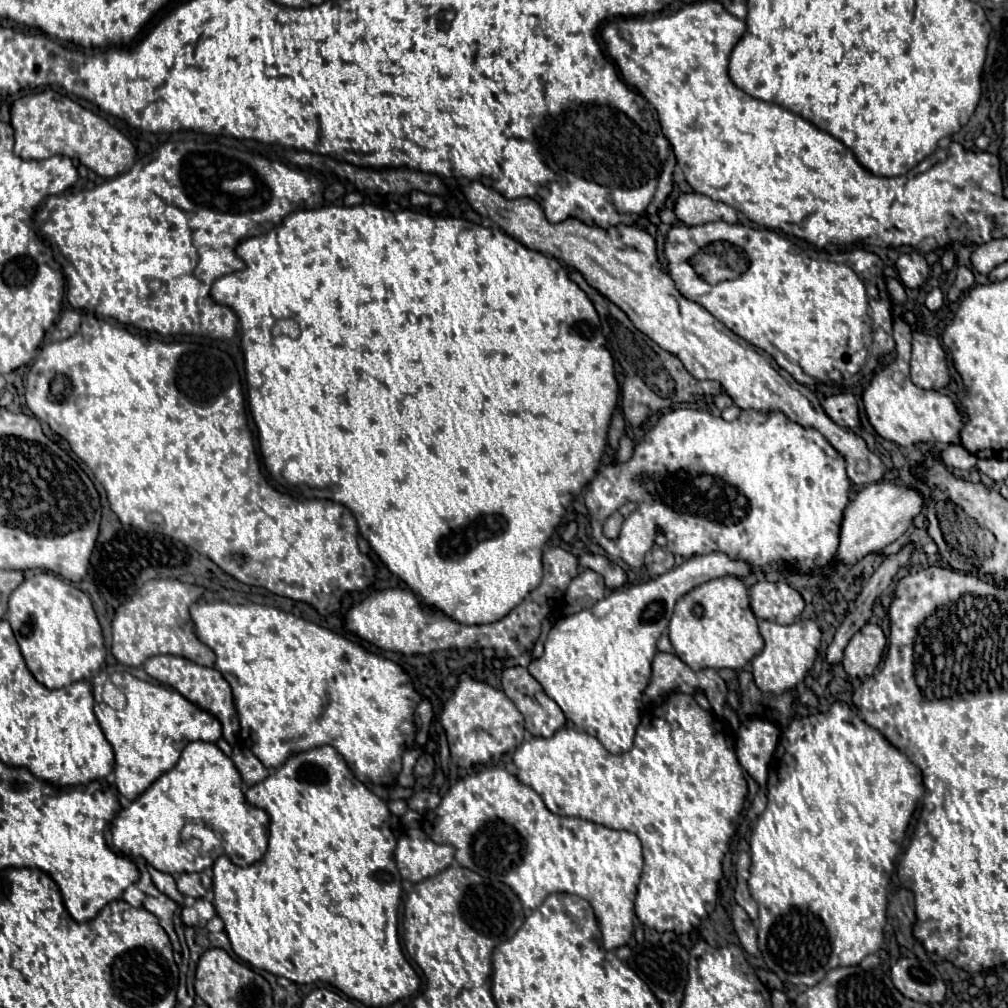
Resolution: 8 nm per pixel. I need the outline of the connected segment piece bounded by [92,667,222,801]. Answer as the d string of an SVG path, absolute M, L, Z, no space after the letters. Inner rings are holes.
M114 667L102 669L92 679L92 685L96 701L94 705L96 719L100 721L100 727L116 755L114 765L116 787L120 795L130 801L142 795L142 791L146 791L146 787L150 787L150 783L154 783L162 773L170 771L178 763L182 749L190 741L216 743L222 737L220 721L212 713L190 703L174 687L158 685L158 682L153 680L144 681L128 671ZM106 681L112 681L118 689L124 691L126 707L122 711L116 711L102 701L102 687Z

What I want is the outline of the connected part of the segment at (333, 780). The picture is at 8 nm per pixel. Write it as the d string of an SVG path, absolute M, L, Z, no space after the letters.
M316 747L298 755L292 755L282 767L278 767L272 775L268 775L264 781L252 785L246 791L246 799L250 805L264 809L270 815L270 845L268 853L264 859L248 865L248 867L238 867L234 865L226 855L218 857L214 863L214 907L218 917L224 921L224 929L230 935L230 943L234 953L242 959L248 961L250 965L270 971L274 975L286 977L290 981L299 984L328 983L332 987L340 990L351 1000L356 999L368 1007L388 1007L398 999L404 999L408 995L414 995L418 991L420 979L412 965L406 961L400 941L398 941L398 903L400 903L400 893L402 893L402 877L398 873L394 857L394 847L398 843L398 833L402 833L402 825L398 823L398 817L394 817L386 803L376 797L372 791L364 787L356 779L356 775L350 771L348 763L342 759L342 755L330 747Z

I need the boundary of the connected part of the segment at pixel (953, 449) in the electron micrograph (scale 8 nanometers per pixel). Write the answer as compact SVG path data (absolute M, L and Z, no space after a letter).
M948 445L940 451L940 457L946 465L950 467L956 467L956 469L962 469L962 471L968 471L976 465L976 457L972 453L968 453L964 447L960 445Z

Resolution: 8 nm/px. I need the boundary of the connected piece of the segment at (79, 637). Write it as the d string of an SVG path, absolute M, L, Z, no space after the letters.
M54 573L30 575L14 589L8 621L30 673L48 689L62 689L74 681L92 679L104 665L104 637L90 597Z

